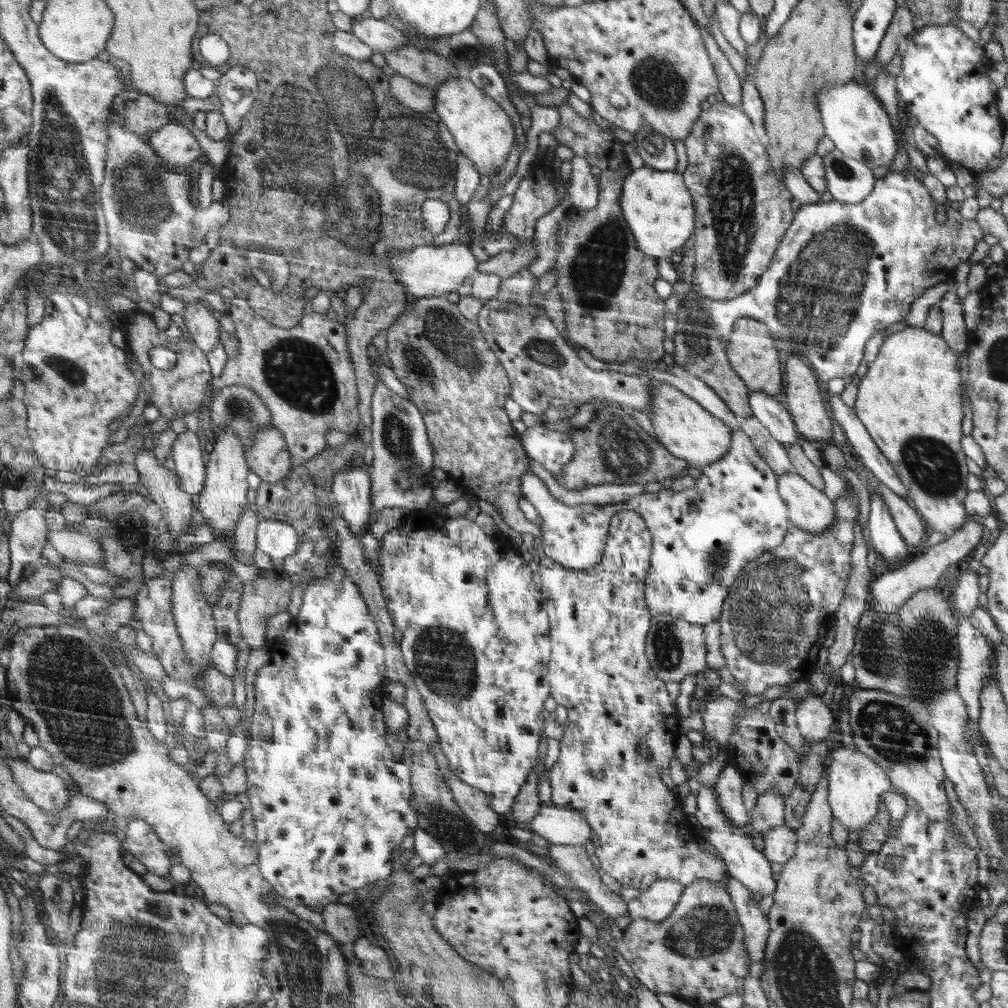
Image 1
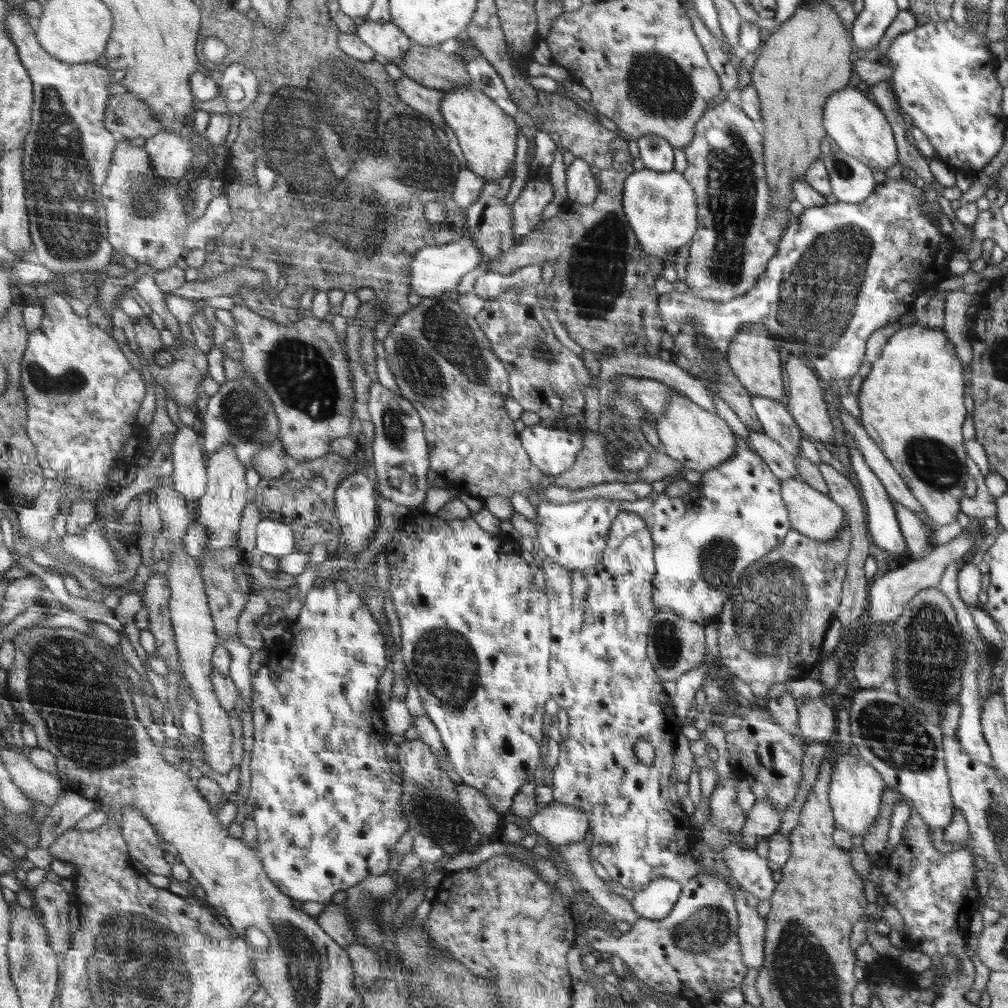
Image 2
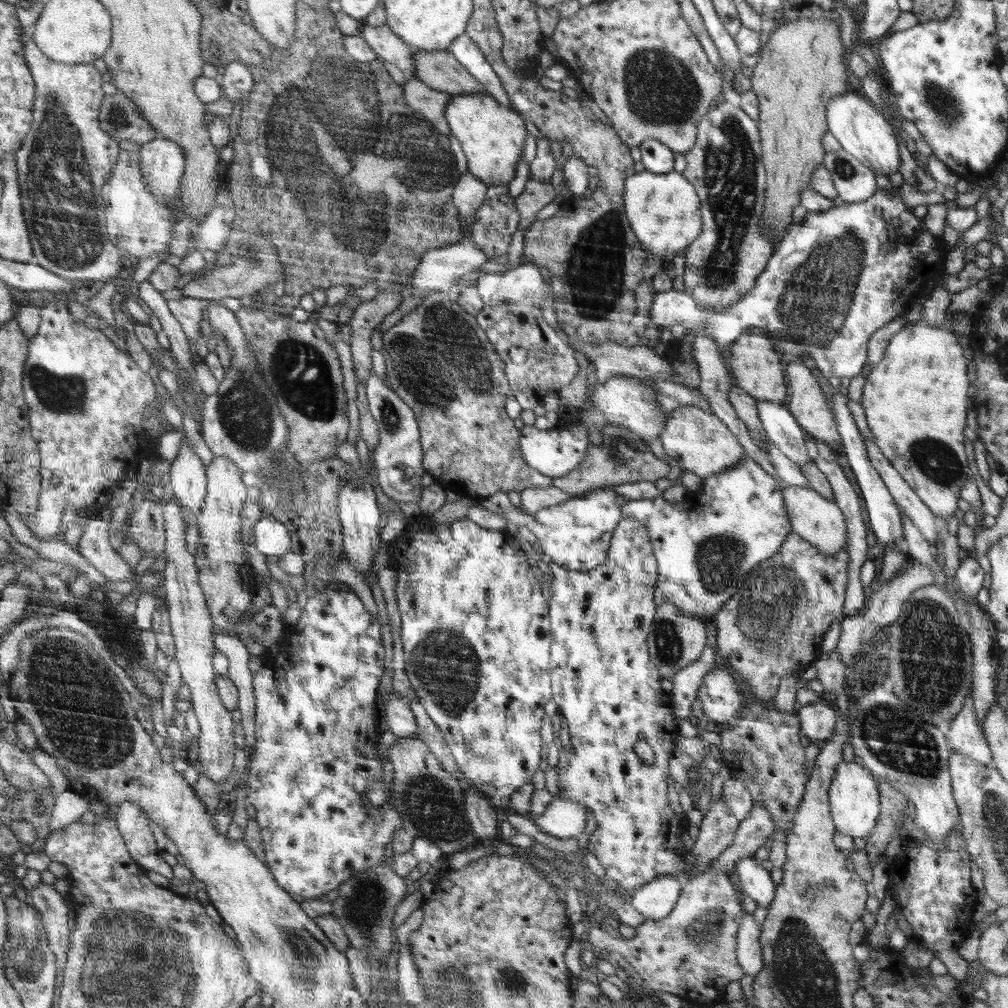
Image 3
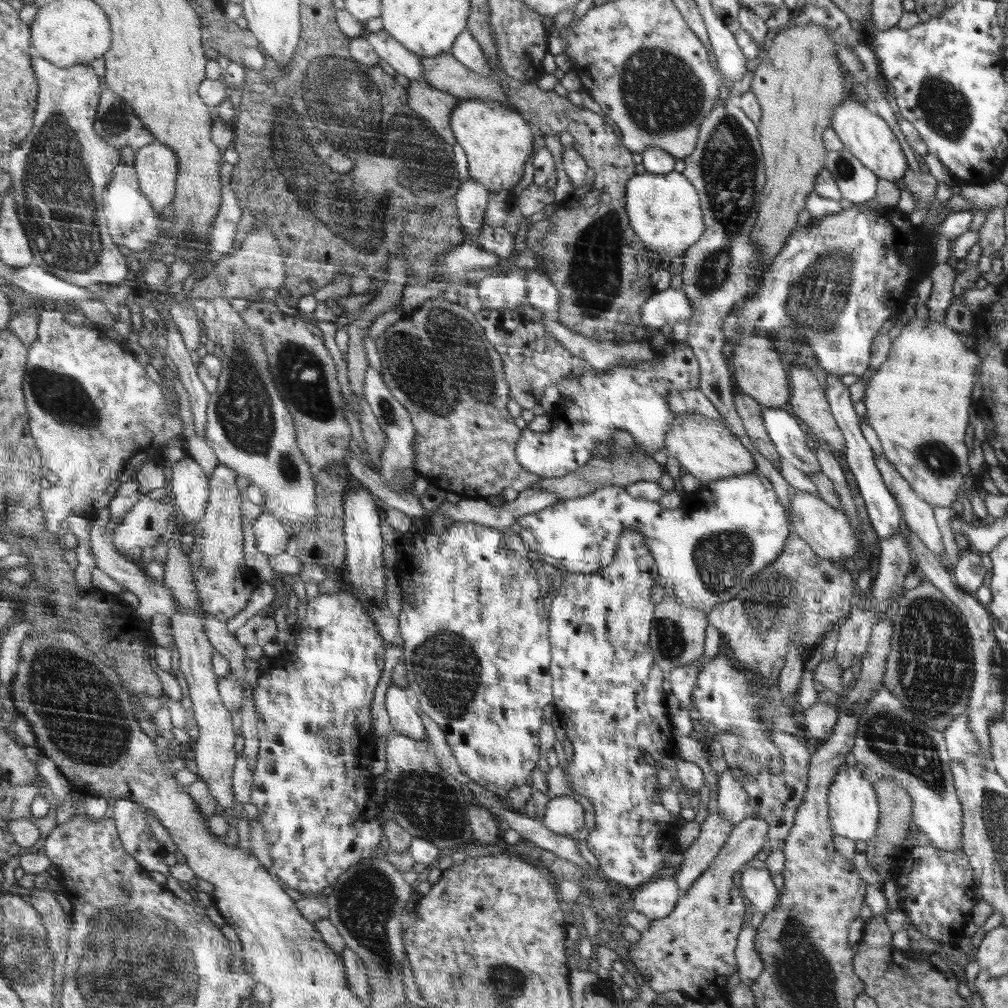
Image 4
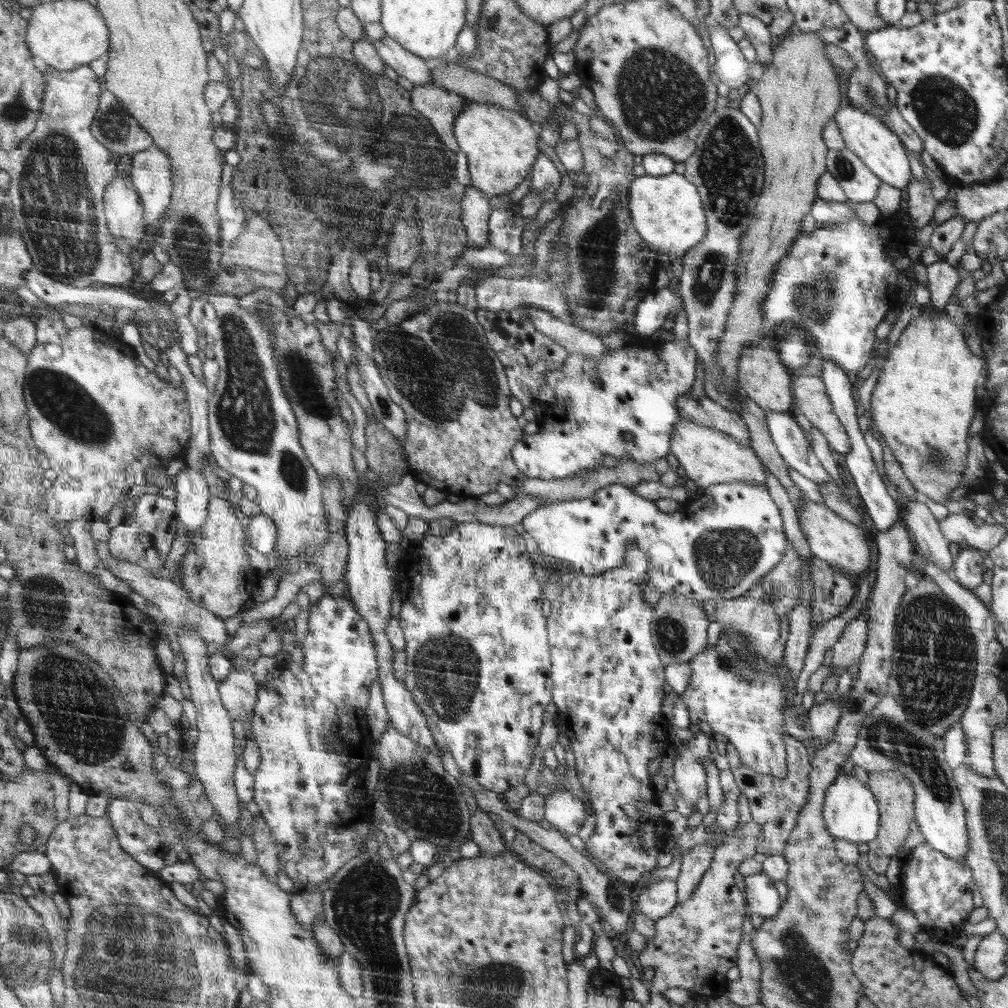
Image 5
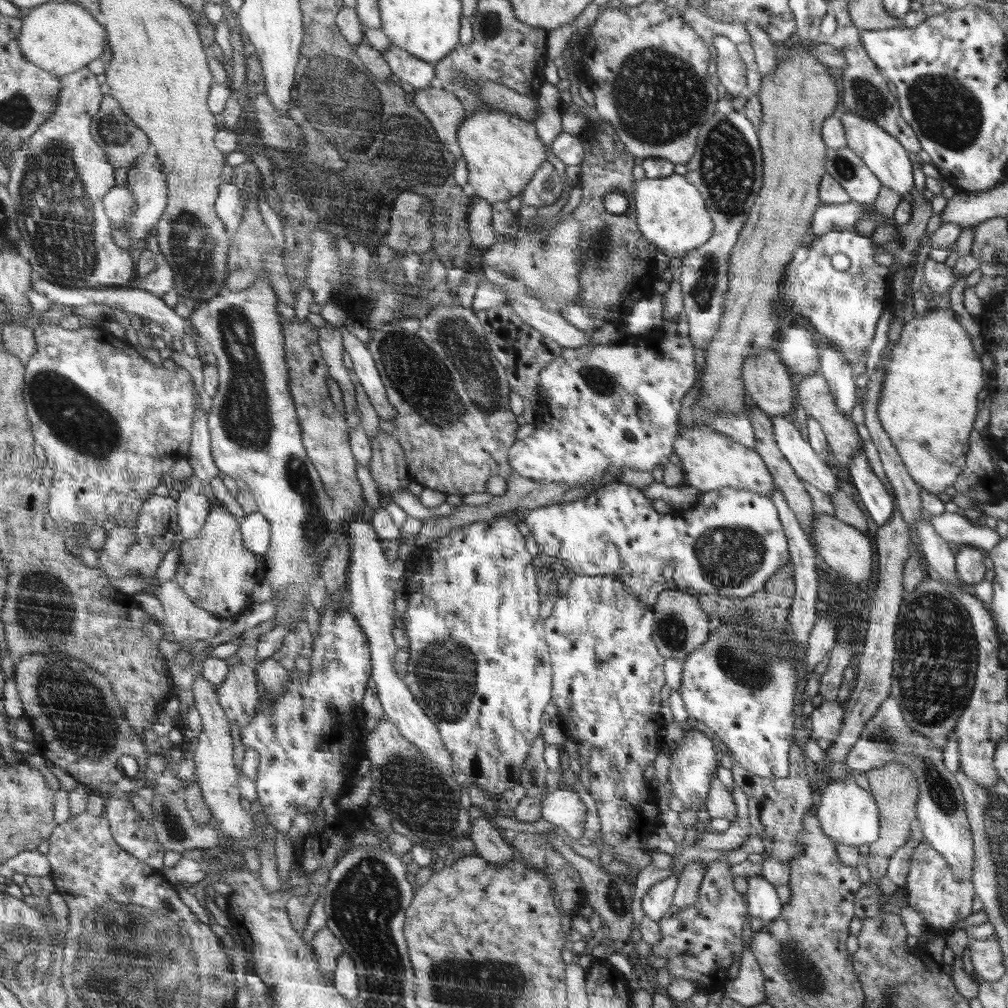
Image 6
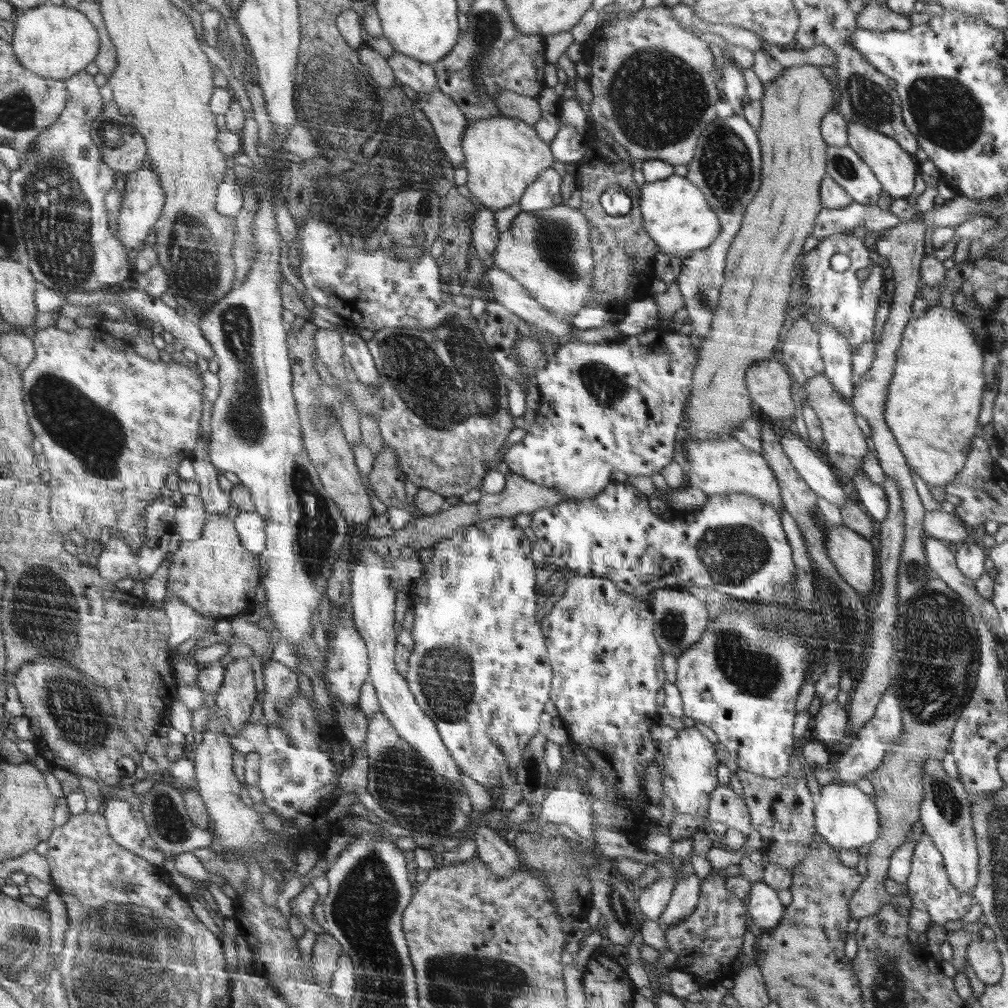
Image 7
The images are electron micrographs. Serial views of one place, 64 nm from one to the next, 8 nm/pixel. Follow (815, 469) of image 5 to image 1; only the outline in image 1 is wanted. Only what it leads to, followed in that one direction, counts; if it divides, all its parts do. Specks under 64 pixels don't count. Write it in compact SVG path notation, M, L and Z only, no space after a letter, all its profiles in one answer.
M749 391L749 405L753 415L778 442L784 444L784 448L790 443L798 443L802 438L791 414L774 395Z

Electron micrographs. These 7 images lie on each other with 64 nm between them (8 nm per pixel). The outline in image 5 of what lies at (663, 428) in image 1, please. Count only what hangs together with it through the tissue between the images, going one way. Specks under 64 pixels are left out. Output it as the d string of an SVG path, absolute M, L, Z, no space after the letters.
M684 417L672 434L670 453L677 457L683 478L692 479L700 491L723 482L747 482L766 485L765 465L751 446L736 442L721 430L696 424Z

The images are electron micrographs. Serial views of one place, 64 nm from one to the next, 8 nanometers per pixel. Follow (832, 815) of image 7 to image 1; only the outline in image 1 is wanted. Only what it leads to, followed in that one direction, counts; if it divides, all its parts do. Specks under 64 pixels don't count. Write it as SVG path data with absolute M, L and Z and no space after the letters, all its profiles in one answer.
M836 738L833 739L830 752L831 761L827 766L828 802L833 818L839 820L848 830L854 831L870 823L882 803L884 792L894 790L887 772L868 755L858 749L844 747Z

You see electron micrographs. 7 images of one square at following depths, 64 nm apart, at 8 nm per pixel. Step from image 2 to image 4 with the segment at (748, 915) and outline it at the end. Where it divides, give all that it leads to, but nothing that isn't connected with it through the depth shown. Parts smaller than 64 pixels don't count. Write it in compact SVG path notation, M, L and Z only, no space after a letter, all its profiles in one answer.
M746 923L745 928L741 930L738 937L738 946L736 948L738 973L740 976L753 979L753 982L764 971L764 962L755 945L756 938L756 928L752 923Z

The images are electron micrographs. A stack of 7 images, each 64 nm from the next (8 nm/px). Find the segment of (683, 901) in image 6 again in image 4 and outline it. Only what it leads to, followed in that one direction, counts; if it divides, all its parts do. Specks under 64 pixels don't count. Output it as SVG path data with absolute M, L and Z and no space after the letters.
M720 813L708 815L701 824L700 836L694 844L682 852L684 861L676 872L681 896L689 890L693 882L712 864L714 858L733 833L733 824Z

